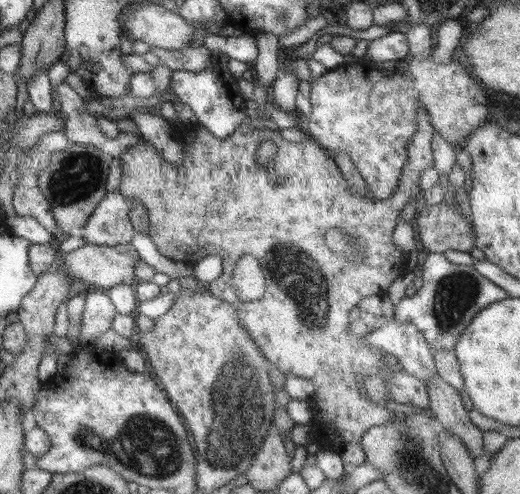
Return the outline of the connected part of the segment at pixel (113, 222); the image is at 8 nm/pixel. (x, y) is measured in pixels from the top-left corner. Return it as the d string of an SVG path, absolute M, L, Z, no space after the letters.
M107 192L82 227L86 244L107 247L131 244L135 229L129 218L131 201L120 192Z

